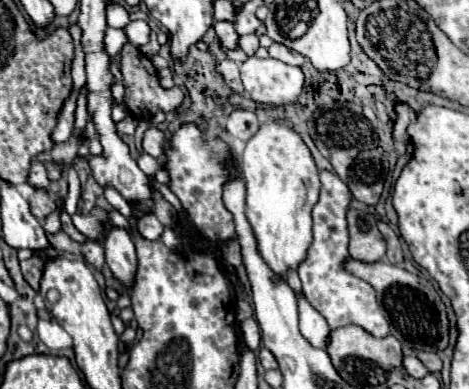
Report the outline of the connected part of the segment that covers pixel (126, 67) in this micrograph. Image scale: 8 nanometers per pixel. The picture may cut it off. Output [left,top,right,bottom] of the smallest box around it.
[121,45,183,121]

